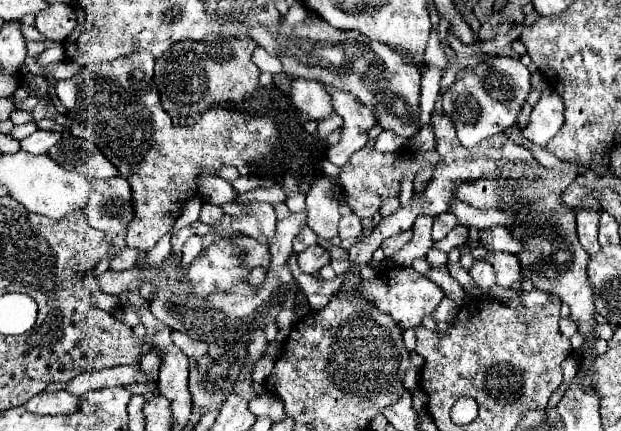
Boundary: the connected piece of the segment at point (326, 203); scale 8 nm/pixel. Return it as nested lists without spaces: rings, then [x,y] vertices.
[[[327,178],[315,180],[307,190],[307,224],[315,230],[319,238],[329,240],[337,236],[337,222],[341,218],[339,196],[341,188]]]

